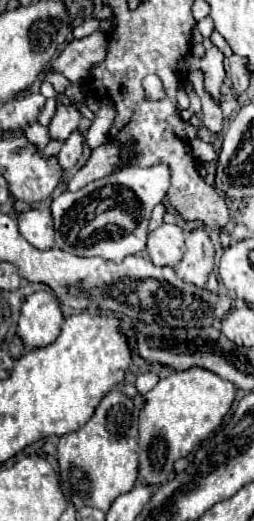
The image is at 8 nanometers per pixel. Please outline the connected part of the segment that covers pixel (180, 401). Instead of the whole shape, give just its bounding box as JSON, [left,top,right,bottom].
[139,367,235,487]

